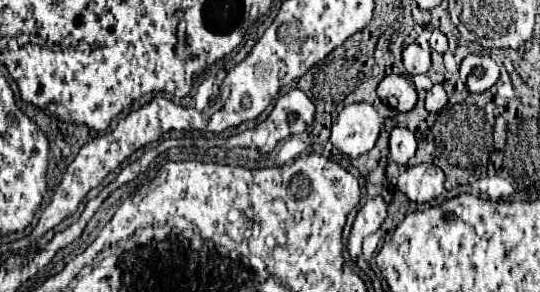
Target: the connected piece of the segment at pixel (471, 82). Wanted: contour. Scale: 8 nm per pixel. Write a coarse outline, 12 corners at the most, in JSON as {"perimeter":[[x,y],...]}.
{"perimeter":[[487,54],[461,62],[461,80],[481,94],[499,80],[499,66]]}

